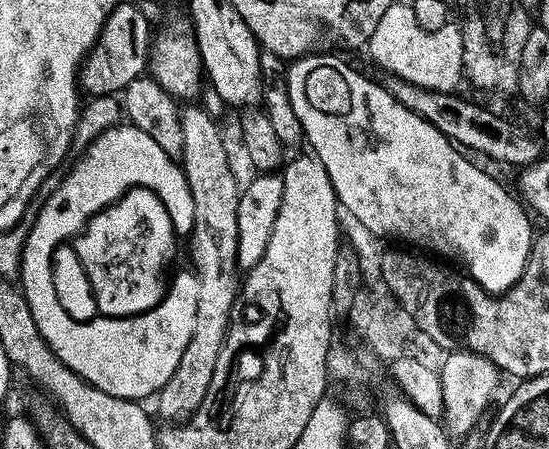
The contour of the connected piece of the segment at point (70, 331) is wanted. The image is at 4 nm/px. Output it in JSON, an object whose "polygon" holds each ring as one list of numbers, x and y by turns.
{"polygon":[[118,124,102,132,80,155,77,167,65,178,65,183,45,202,45,207,37,214,37,219,31,222,29,234,25,237,25,246,21,249,21,268,19,271,19,289,27,300,27,308,31,308,31,316,35,316,35,325,47,340,51,352,71,372,75,372,85,382,95,388,107,392,111,396,131,398,134,400,152,399,157,391,171,380,171,372,179,368,179,359,183,356,183,348,187,348,187,340,191,340,191,332,195,332,195,310,199,304,199,288,195,284,189,286,170,285,165,291,165,298,157,306,145,314,131,318,107,318,97,316,92,320,77,321,72,318,55,296,52,280,52,256,57,246,68,243,70,239,81,233,98,210,107,209,113,202,123,197,128,190,142,186,149,189,163,202,170,213,176,233,187,236,193,231,193,201,189,185,185,179,185,171,147,132,139,132,132,124]]}

